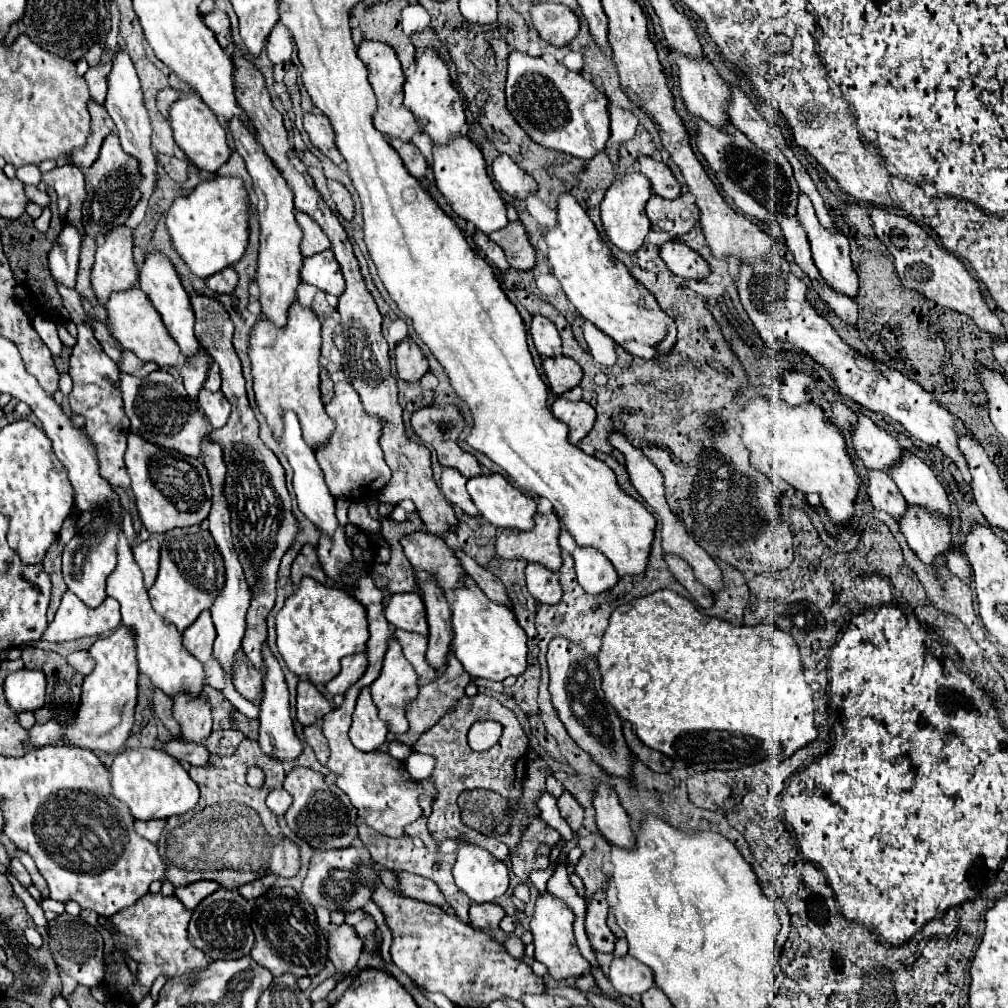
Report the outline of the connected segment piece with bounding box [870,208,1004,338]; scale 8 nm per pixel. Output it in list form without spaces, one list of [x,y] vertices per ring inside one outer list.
[[[874,208],[870,216],[872,216],[872,222],[874,222],[876,236],[886,244],[888,252],[894,256],[896,272],[898,272],[898,276],[900,276],[900,280],[906,288],[916,290],[924,298],[928,298],[928,300],[944,306],[944,308],[950,308],[954,312],[970,316],[982,332],[988,332],[994,338],[1004,336],[1004,326],[994,316],[994,312],[986,306],[986,302],[984,302],[984,298],[978,290],[978,282],[970,276],[970,272],[964,268],[964,264],[956,256],[952,256],[950,252],[940,248],[926,234],[926,230],[922,230],[916,222],[912,222],[904,216],[892,214],[884,208]]]

